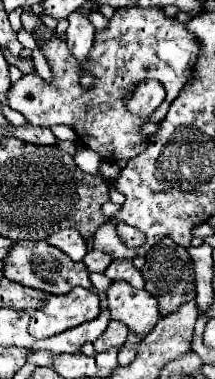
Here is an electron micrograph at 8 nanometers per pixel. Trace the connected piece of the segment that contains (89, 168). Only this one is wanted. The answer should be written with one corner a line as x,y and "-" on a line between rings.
79,147
79,151
75,153
75,163
77,163
85,173
99,175
97,165
101,163
101,157
99,157
95,151
91,151
91,149
87,149
87,147

